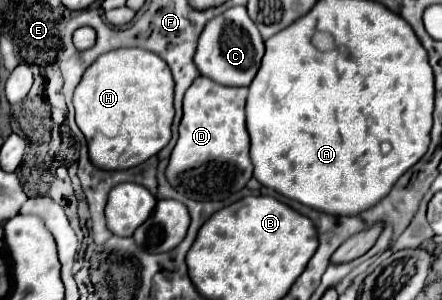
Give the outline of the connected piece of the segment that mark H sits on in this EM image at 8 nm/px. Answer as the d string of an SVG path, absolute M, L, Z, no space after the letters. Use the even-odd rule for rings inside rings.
M142 48L102 54L82 76L74 92L76 124L88 140L88 154L102 170L128 170L158 154L170 142L174 118L174 80L168 64Z

